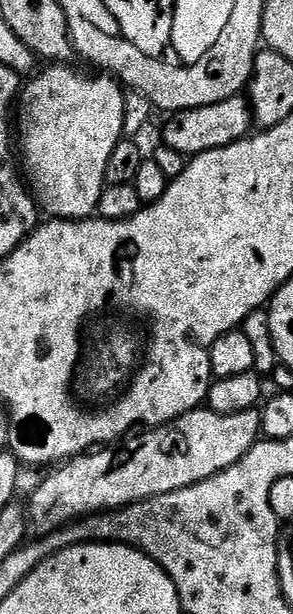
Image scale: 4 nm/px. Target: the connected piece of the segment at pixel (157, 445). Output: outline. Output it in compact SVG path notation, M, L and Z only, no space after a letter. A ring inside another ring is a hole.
M199 407L174 421L166 422L165 425L134 435L139 437L131 436L113 447L106 447L89 455L79 455L69 463L47 472L42 482L33 490L34 494L30 497L30 505L28 504L29 528L33 532L35 529L35 534L45 535L90 513L103 513L105 509L122 509L137 501L146 501L150 497L159 497L165 493L180 491L184 487L192 487L208 480L209 477L215 477L217 473L224 472L240 459L244 459L244 455L248 455L251 447L260 440L261 432L262 415L257 408L240 411L236 415L220 415L213 413L209 407Z

